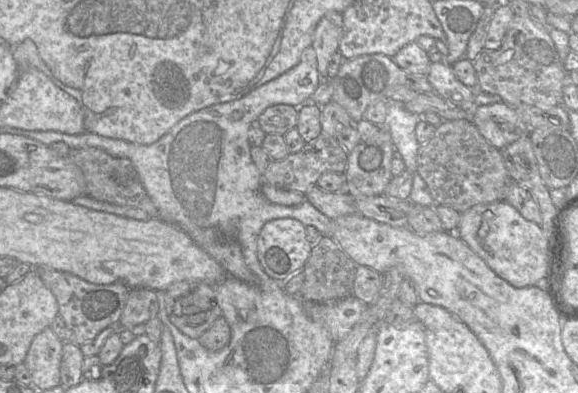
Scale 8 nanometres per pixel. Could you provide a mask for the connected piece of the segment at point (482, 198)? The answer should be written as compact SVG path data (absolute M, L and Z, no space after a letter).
M466 119L443 121L435 128L431 139L418 149L416 172L425 181L436 204L450 207L459 213L478 204L505 201L507 187L512 182L500 150L491 145L477 127Z

